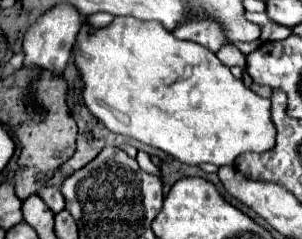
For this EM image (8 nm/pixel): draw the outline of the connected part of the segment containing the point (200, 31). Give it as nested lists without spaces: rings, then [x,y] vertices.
[[[198,20],[198,24],[182,24],[182,28],[174,30],[174,36],[180,40],[192,40],[196,44],[202,44],[212,52],[216,52],[226,42],[222,32],[218,32],[218,24],[210,24],[208,20]]]

